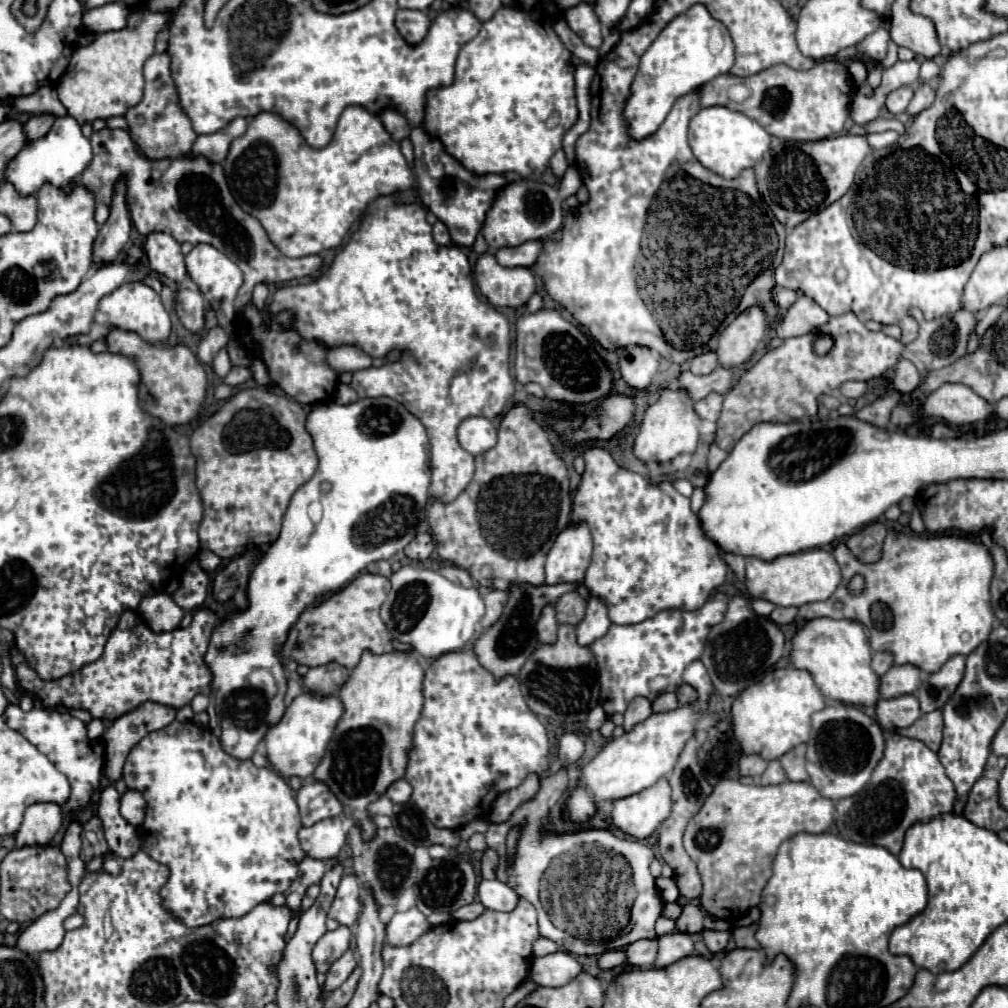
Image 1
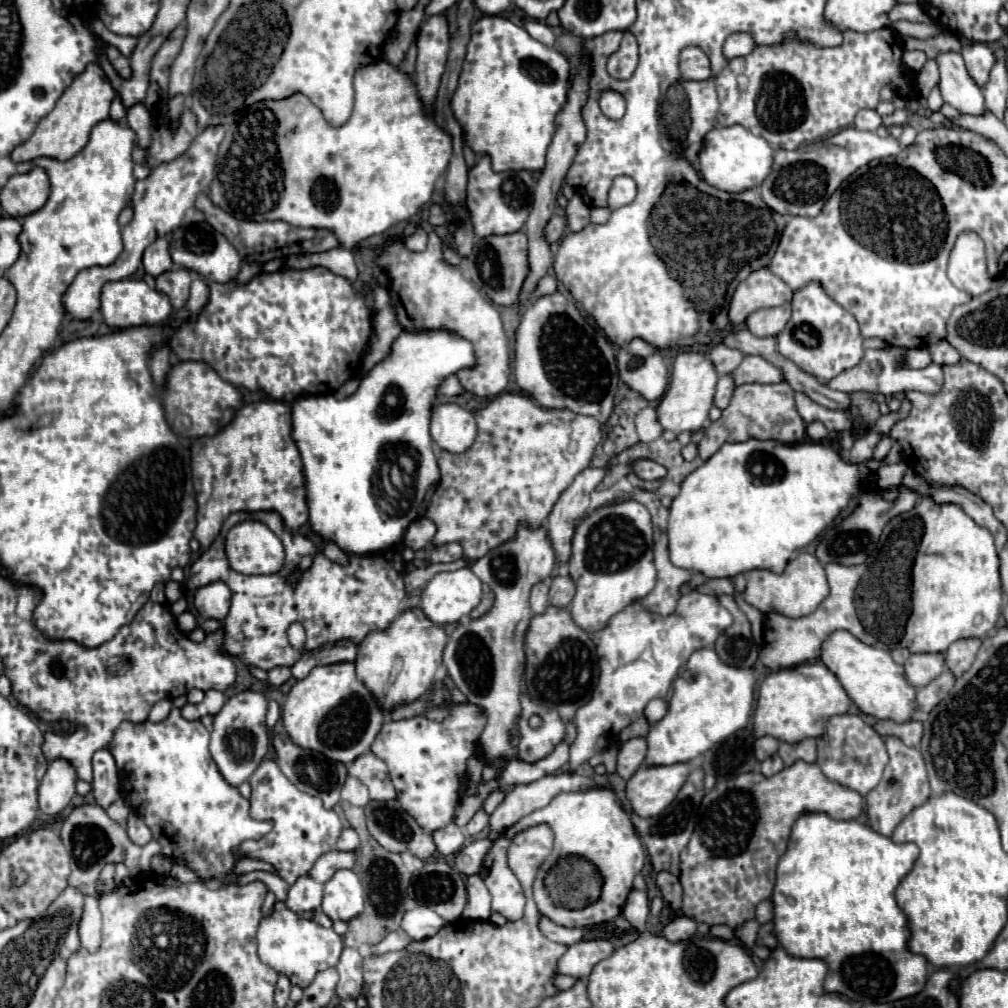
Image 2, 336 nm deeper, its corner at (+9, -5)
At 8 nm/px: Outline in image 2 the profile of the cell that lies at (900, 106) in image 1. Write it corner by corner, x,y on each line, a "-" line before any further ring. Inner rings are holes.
860,110
854,118
854,126
858,130
876,130
882,126
882,118
876,114
876,110

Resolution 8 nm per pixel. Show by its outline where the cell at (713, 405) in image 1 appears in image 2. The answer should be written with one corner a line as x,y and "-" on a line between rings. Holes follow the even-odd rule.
732,374
720,376
720,380
718,380
718,386
716,386
716,396
714,396
714,404
716,404
720,410
724,410
724,408
730,404
734,388
736,388
736,384
734,384
734,378
732,378

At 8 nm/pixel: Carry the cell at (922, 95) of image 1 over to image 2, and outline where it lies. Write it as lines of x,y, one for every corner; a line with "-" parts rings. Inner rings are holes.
968,42
962,48
962,58
968,66
968,72
980,86
988,82
988,72
994,66
994,50
982,42

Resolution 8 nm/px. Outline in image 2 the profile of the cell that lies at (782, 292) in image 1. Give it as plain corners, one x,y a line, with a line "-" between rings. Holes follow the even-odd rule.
768,268
756,270
734,290
730,302
730,322
742,324
752,310
780,306
790,298
792,290
782,278
772,274

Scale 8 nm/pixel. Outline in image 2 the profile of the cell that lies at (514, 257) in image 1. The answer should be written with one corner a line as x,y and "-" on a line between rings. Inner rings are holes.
552,216
548,226
546,226
546,234
548,234
548,242
558,242
560,236
566,230
566,216

